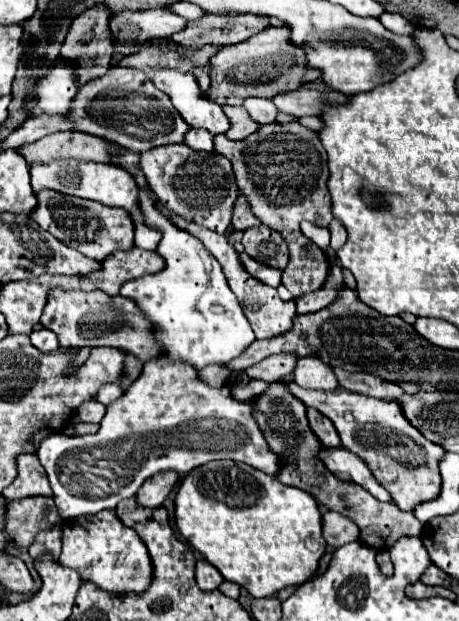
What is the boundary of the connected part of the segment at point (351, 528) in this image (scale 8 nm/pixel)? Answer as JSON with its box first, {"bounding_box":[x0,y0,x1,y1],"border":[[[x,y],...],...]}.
{"bounding_box":[324,512,360,546],"border":[[[326,512],[324,514],[324,538],[330,546],[344,546],[348,542],[356,542],[360,540],[360,528],[346,516],[338,514],[338,512]]]}

